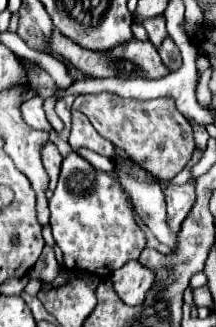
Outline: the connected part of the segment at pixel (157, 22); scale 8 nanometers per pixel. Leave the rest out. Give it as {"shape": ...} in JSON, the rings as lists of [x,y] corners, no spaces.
{"shape":[[[164,16],[148,18],[148,20],[142,22],[142,26],[146,28],[146,32],[148,32],[148,36],[150,36],[150,42],[158,48],[160,42],[164,40],[164,36],[166,36],[166,20],[164,20]]]}

